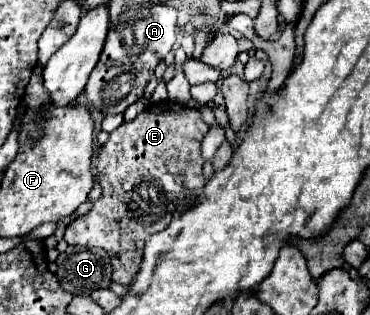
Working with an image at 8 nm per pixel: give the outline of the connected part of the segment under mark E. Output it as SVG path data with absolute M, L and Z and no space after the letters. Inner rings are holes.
M172 100L152 104L136 120L110 132L96 164L102 196L86 216L66 226L64 240L72 246L104 248L112 260L112 280L128 286L140 268L148 236L170 224L178 198L204 188L200 144L206 132L208 124L198 110Z

